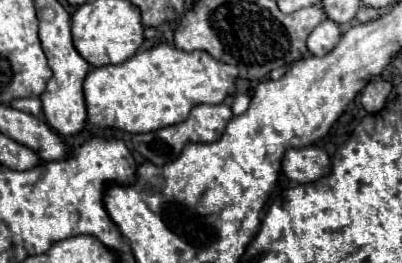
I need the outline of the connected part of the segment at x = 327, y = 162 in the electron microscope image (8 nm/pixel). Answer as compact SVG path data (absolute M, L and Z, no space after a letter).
M305 147L305 149L289 149L283 159L283 173L297 183L319 181L319 177L327 177L327 169L331 169L331 159L323 149Z

